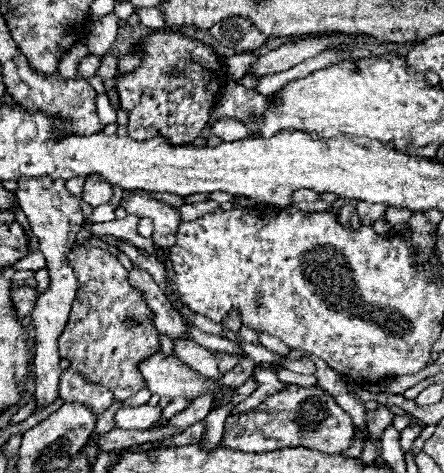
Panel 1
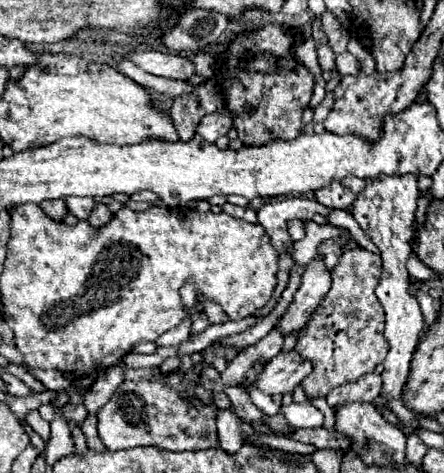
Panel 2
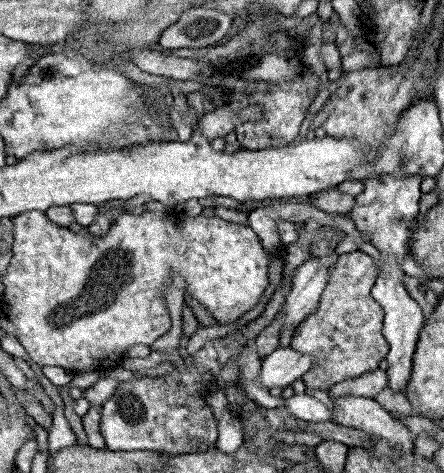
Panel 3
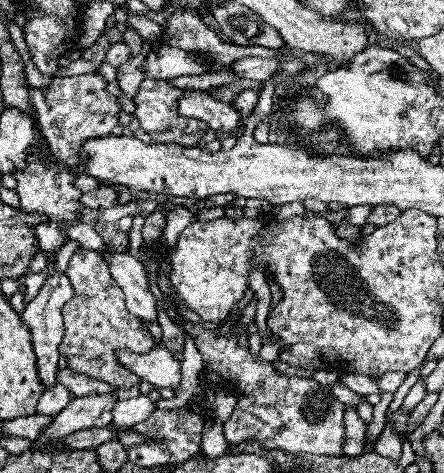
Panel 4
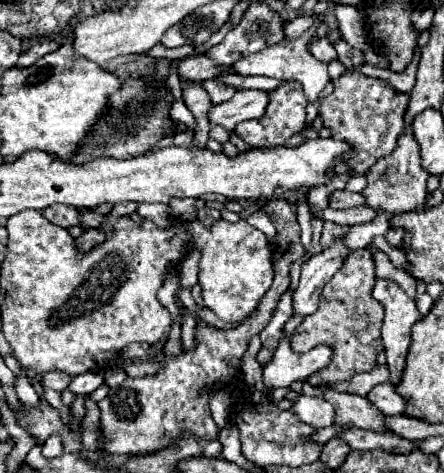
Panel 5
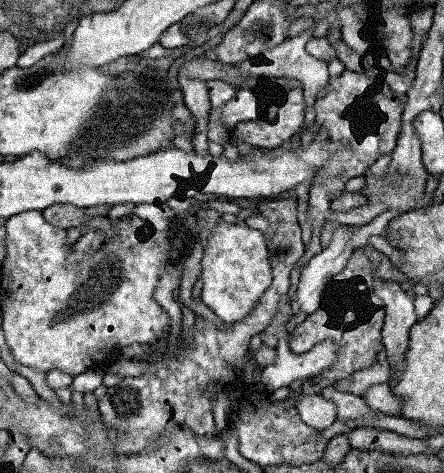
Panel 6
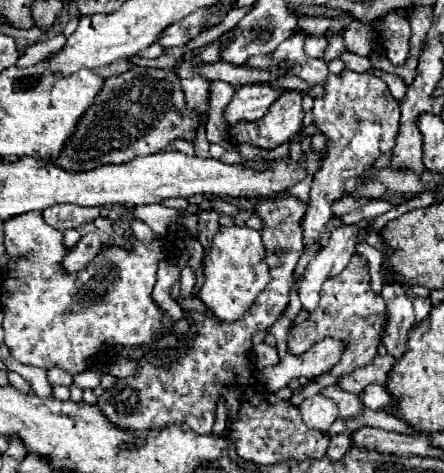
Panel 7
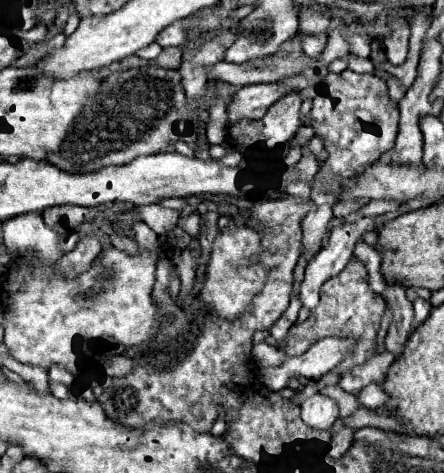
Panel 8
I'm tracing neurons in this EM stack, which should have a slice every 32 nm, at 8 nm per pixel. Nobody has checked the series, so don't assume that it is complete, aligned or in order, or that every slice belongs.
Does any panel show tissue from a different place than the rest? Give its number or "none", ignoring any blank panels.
none

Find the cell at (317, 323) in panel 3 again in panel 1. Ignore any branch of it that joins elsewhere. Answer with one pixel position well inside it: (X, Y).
(108, 331)

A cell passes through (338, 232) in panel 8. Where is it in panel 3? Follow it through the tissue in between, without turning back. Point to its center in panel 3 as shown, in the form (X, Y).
(311, 277)

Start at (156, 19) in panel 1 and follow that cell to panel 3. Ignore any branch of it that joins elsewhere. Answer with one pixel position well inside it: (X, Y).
(308, 7)

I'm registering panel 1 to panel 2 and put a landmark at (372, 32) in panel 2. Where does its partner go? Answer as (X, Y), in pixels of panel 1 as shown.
(60, 33)

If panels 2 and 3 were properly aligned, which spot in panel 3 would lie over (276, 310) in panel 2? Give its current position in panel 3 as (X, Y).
(268, 311)

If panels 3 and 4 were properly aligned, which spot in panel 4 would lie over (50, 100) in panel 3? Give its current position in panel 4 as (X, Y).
(393, 99)

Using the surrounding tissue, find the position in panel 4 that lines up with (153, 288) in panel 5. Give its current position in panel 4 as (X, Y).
(290, 288)

